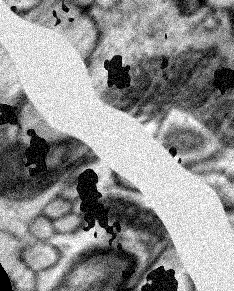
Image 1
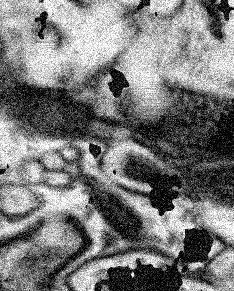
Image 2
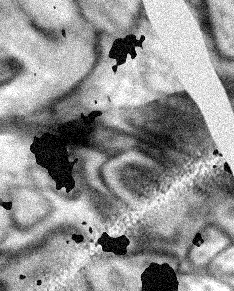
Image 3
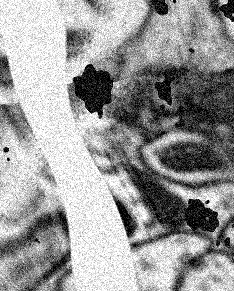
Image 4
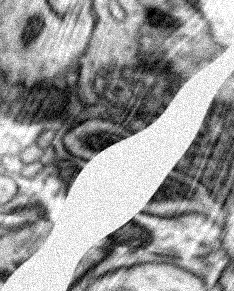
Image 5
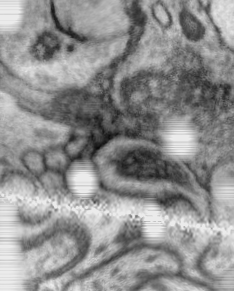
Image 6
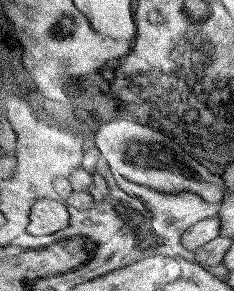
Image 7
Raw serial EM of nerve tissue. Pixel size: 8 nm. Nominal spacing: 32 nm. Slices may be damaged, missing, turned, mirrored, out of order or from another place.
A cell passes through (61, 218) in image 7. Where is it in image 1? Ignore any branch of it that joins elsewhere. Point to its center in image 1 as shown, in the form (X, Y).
(38, 257)

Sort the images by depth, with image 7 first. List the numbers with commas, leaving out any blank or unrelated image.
7, 6, 5, 4, 3, 2, 1

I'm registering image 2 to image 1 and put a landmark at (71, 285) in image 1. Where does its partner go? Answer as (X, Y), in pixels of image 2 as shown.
(29, 240)

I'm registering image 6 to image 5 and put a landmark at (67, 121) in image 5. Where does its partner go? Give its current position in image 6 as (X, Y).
(97, 132)

